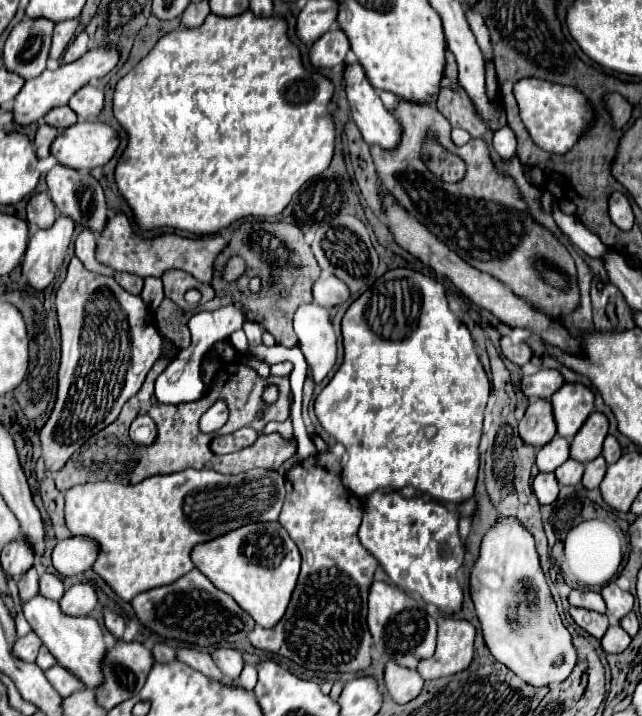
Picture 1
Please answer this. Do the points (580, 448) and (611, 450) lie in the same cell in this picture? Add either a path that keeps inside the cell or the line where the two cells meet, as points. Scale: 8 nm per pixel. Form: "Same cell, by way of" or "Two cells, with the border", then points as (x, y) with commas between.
Two cells, with the border (601, 454), (604, 440), (606, 439), (606, 436), (608, 434)

